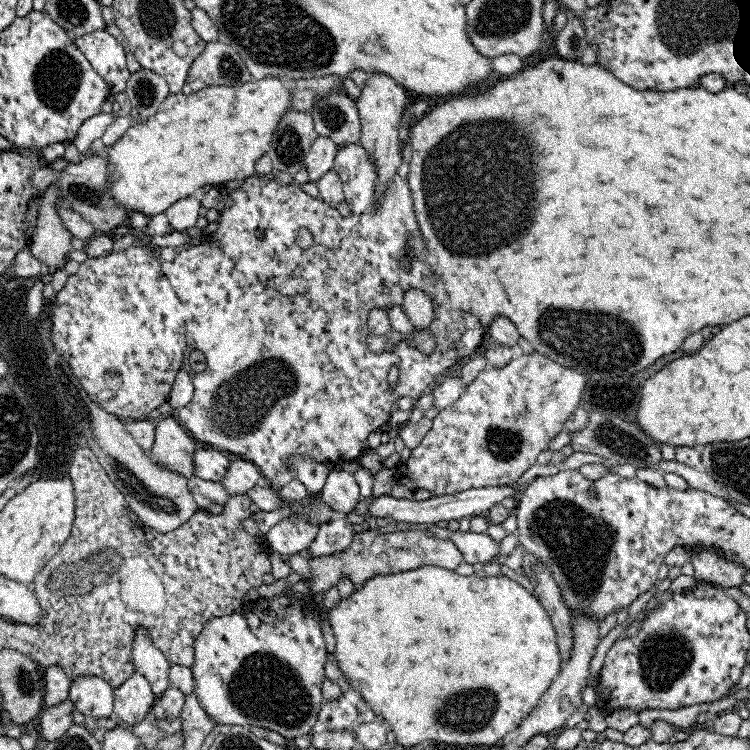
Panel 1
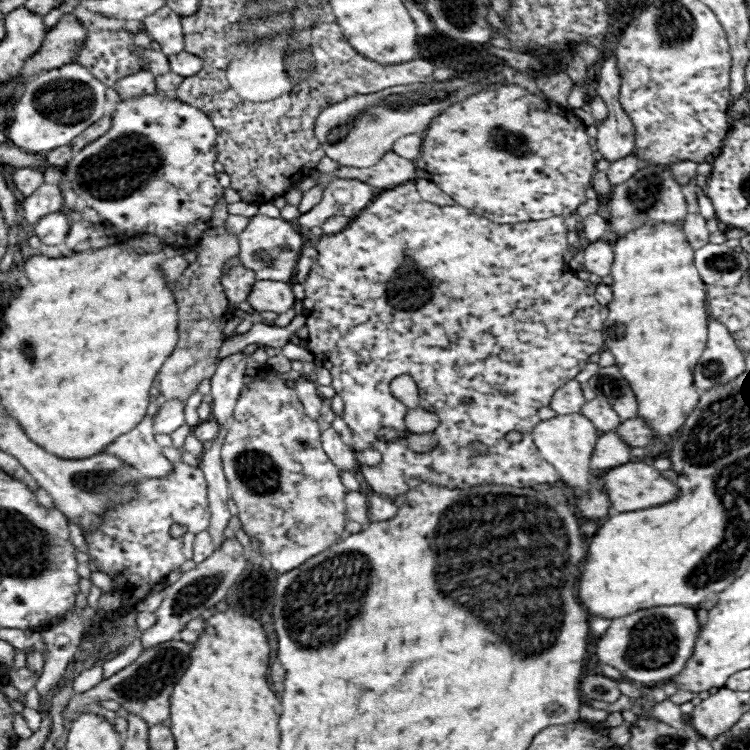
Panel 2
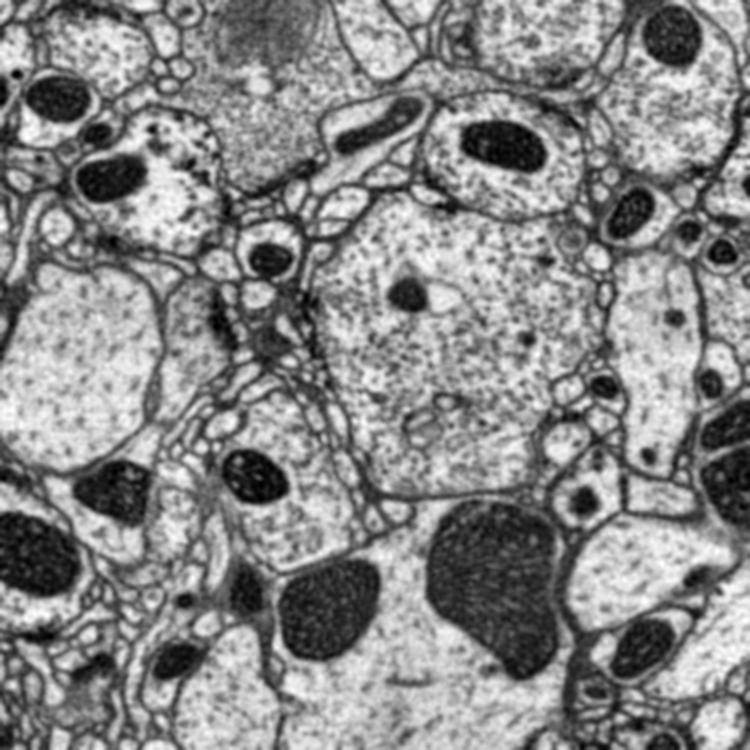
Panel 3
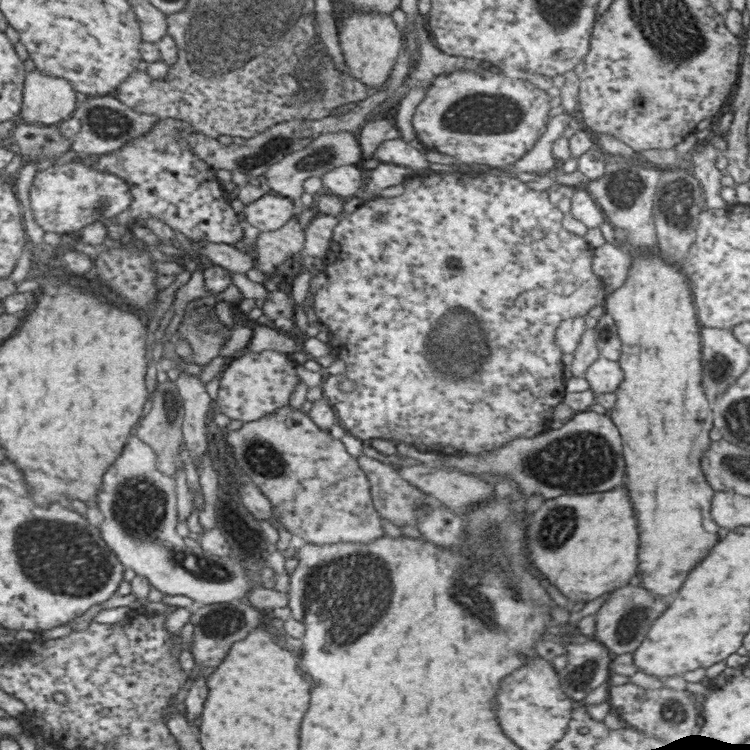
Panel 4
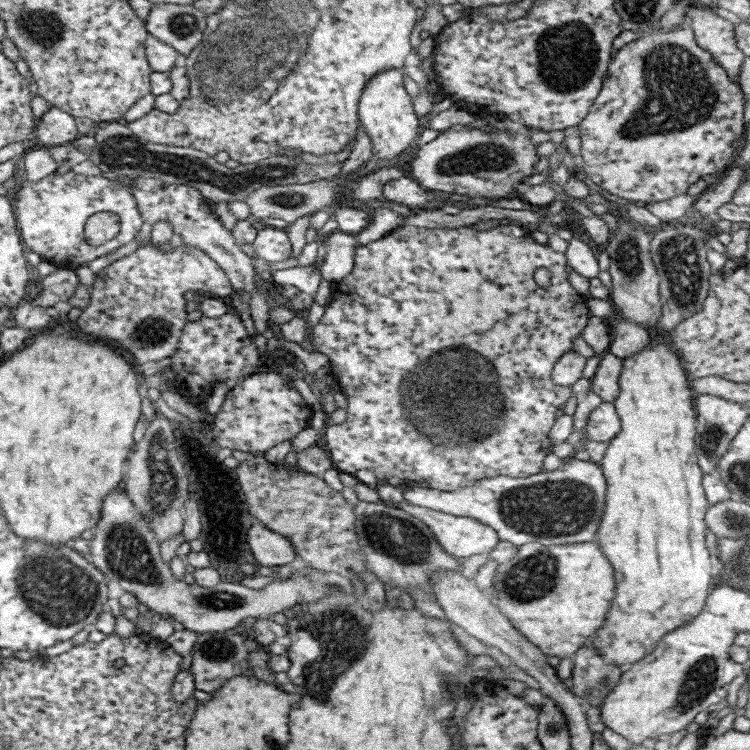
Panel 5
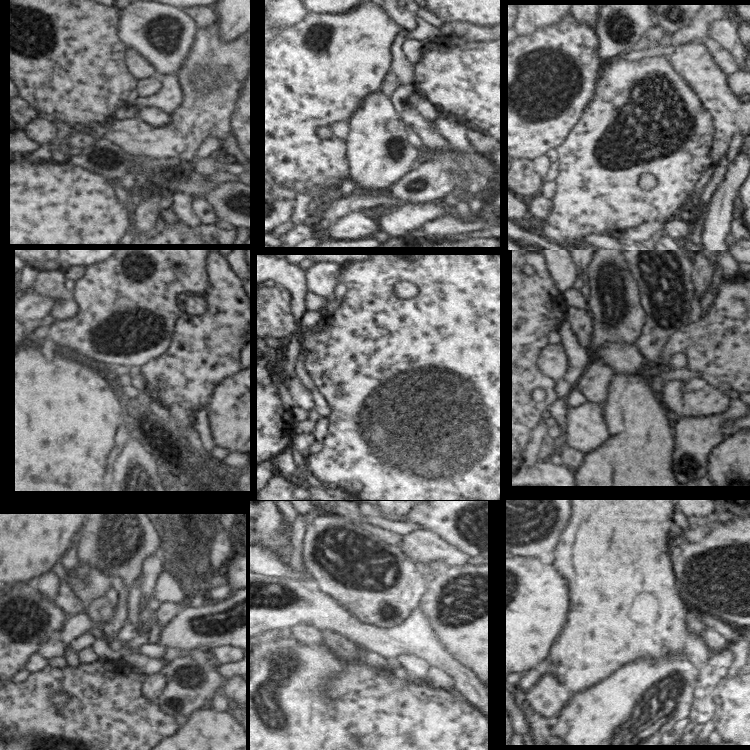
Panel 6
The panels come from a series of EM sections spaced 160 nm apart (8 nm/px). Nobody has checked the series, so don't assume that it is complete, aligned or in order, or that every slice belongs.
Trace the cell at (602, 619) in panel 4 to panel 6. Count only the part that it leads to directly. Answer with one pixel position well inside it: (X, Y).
(547, 697)

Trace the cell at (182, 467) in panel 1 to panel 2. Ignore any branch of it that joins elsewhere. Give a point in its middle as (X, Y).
(391, 170)

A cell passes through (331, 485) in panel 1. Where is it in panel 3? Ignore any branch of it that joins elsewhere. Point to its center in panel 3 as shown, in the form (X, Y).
(257, 296)

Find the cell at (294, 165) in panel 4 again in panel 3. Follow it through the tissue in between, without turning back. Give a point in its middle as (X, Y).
(358, 137)

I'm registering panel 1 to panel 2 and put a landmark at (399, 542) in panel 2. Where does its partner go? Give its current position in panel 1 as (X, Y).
(520, 288)

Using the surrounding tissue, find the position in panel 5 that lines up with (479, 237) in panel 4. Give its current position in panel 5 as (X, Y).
(480, 278)

